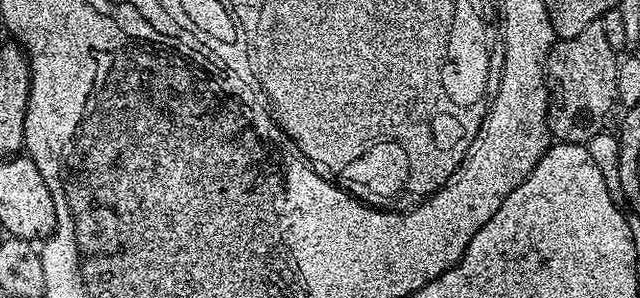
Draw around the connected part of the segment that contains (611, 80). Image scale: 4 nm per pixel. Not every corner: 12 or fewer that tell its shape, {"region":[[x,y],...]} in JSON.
{"region":[[598,23],[559,39],[552,140],[590,144],[617,107],[620,56]]}

